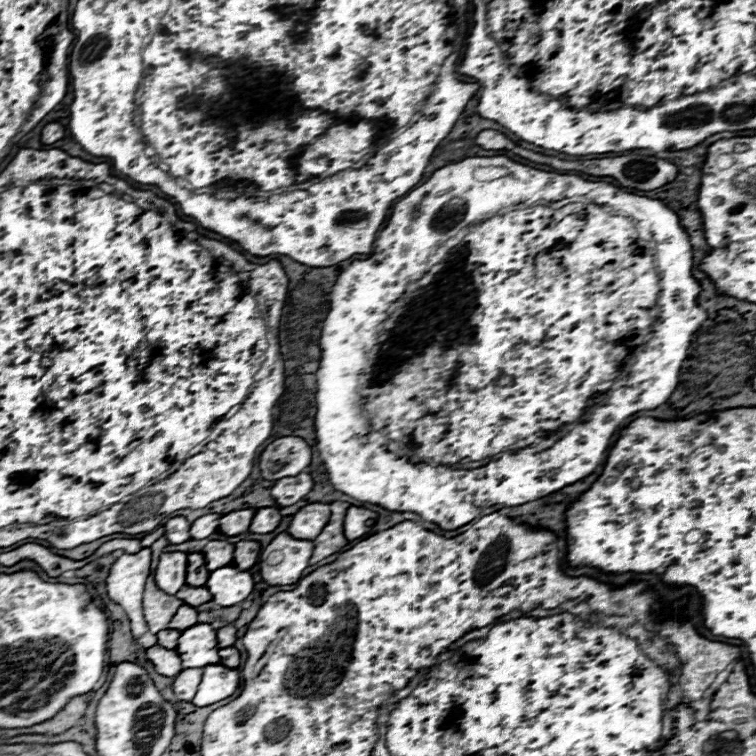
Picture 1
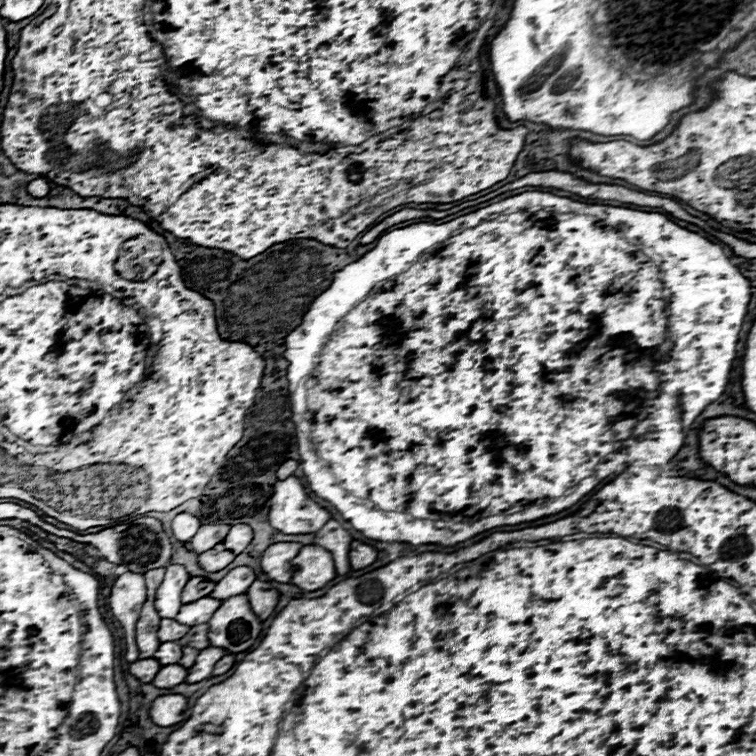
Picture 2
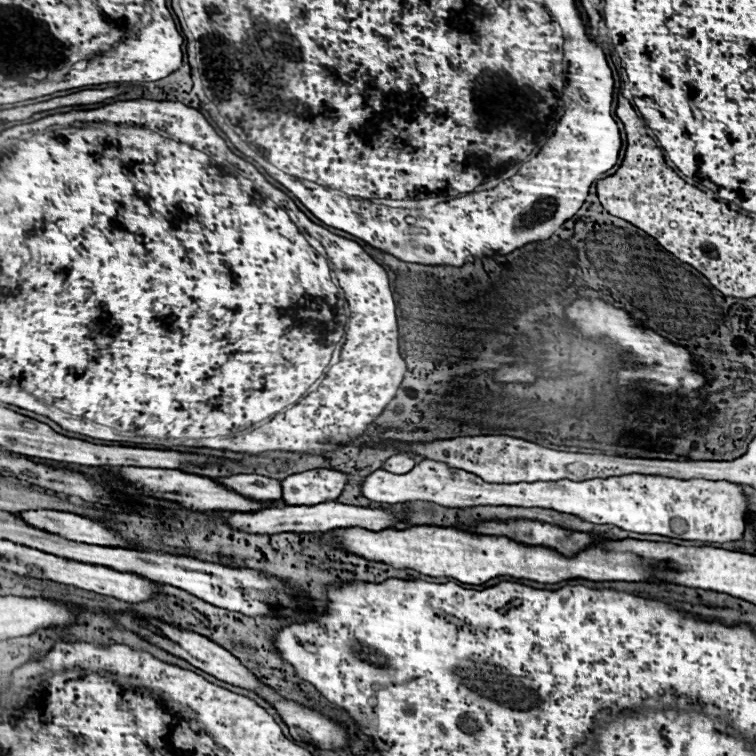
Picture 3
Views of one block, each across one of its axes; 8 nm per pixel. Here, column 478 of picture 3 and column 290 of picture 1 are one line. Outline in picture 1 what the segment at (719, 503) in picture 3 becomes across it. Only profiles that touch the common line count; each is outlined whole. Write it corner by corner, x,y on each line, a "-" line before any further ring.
300,472
294,478
276,480
272,486
272,496
274,496
276,504
284,508
284,506
292,506
298,500
302,500
312,490
312,486
314,486
312,476
306,472

